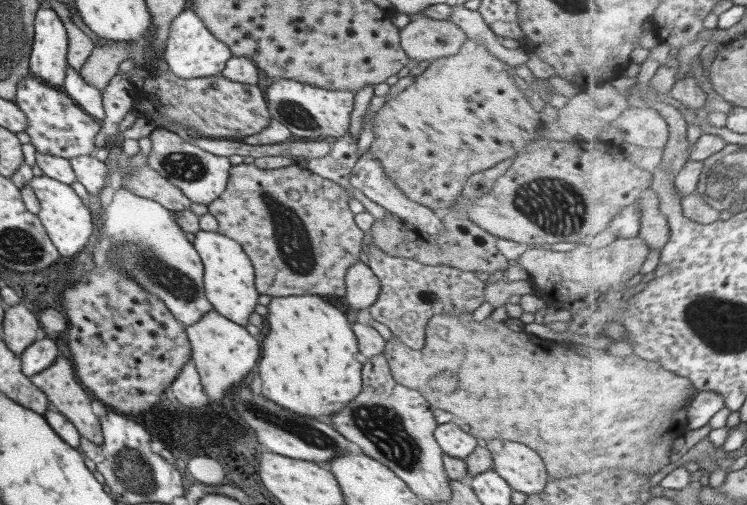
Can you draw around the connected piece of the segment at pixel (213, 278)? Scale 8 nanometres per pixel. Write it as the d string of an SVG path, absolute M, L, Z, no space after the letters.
M199 229L194 233L192 247L200 256L203 265L203 289L212 310L230 322L245 327L248 324L247 317L253 312L259 296L255 291L254 269L248 256L234 240L216 231L207 232Z

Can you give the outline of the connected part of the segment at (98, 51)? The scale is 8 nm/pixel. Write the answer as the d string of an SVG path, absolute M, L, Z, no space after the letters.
M115 42L109 45L94 47L85 65L77 70L83 80L96 88L103 90L114 74L119 73L119 64L127 60L131 50L130 42Z

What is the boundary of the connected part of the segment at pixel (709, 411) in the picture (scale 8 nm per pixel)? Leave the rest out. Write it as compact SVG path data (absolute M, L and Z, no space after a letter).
M713 390L700 391L692 400L688 409L687 428L697 430L709 424L709 420L726 408L725 397L720 392Z

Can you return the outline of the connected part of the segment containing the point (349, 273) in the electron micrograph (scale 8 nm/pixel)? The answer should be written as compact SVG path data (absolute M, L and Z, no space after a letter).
M355 262L345 272L345 300L351 308L369 308L380 290L378 279L363 262Z

